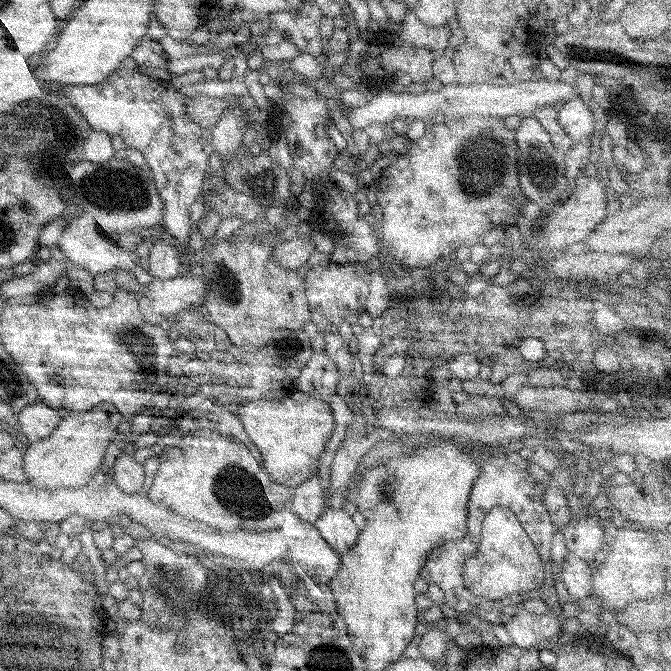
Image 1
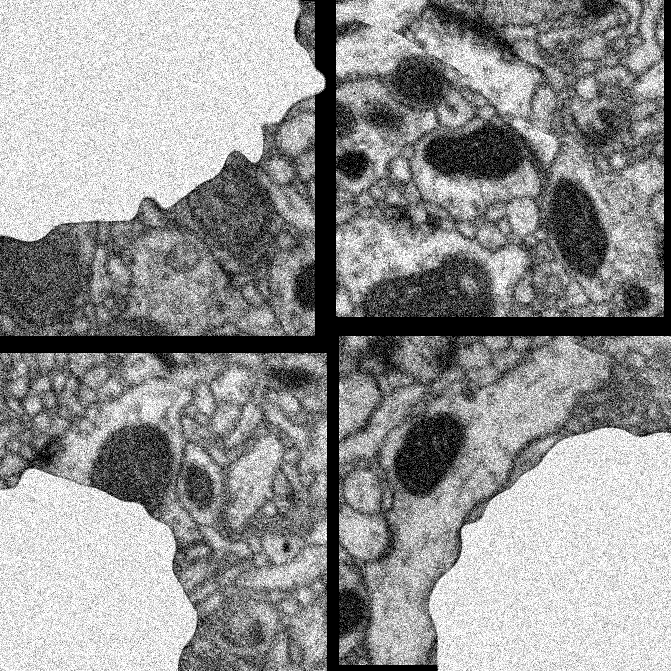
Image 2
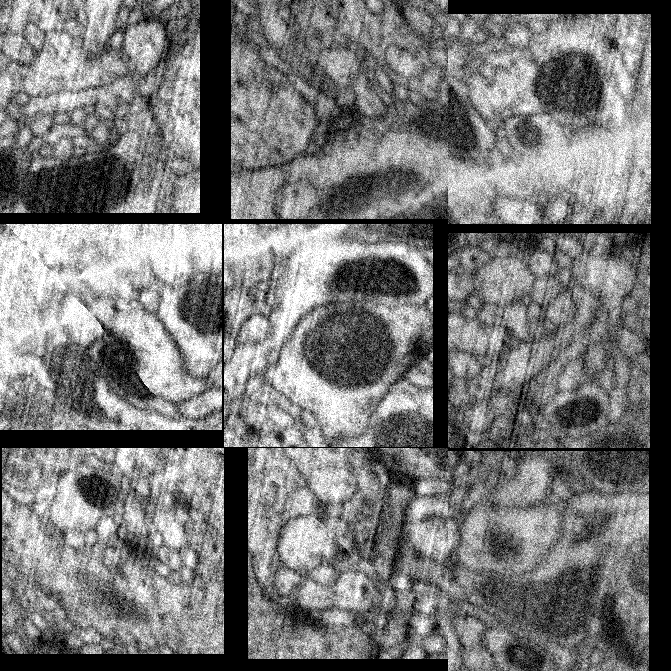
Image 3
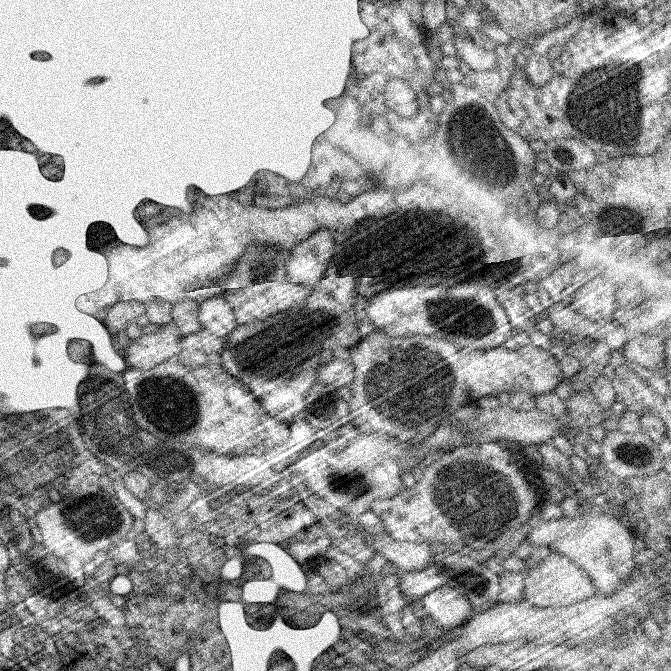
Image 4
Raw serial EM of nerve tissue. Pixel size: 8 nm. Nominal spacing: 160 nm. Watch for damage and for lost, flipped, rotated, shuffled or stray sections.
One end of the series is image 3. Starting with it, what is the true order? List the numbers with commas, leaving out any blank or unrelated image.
3, 4, 1, 2

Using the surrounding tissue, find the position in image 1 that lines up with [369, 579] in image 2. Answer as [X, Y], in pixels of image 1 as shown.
[340, 646]

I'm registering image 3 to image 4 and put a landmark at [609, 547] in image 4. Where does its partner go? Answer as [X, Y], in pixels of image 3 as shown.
[539, 507]

